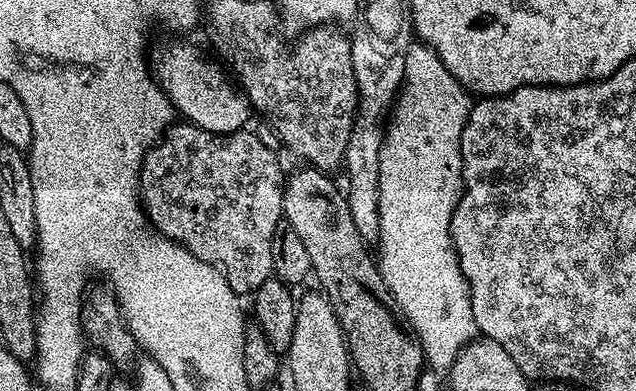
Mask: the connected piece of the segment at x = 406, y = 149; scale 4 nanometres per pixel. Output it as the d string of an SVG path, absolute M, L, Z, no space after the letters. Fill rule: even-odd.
M414 40L411 48L407 48L405 80L396 95L395 105L392 107L381 143L379 160L381 254L376 255L376 260L377 268L393 294L398 310L413 327L414 334L421 342L421 349L425 351L426 361L437 372L448 371L461 349L479 334L471 306L469 282L461 271L451 236L451 216L459 204L465 184L461 137L469 119L470 109L471 98L465 87L455 80L455 76L451 76L443 60L439 60L439 56L431 47L420 40Z

